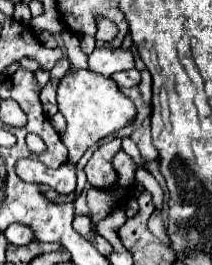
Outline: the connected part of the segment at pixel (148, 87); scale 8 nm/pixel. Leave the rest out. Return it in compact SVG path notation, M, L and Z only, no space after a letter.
M142 69L140 73L142 73L142 81L140 81L138 89L140 89L140 95L142 95L144 103L150 105L150 101L152 101L152 77L150 77L148 69Z

